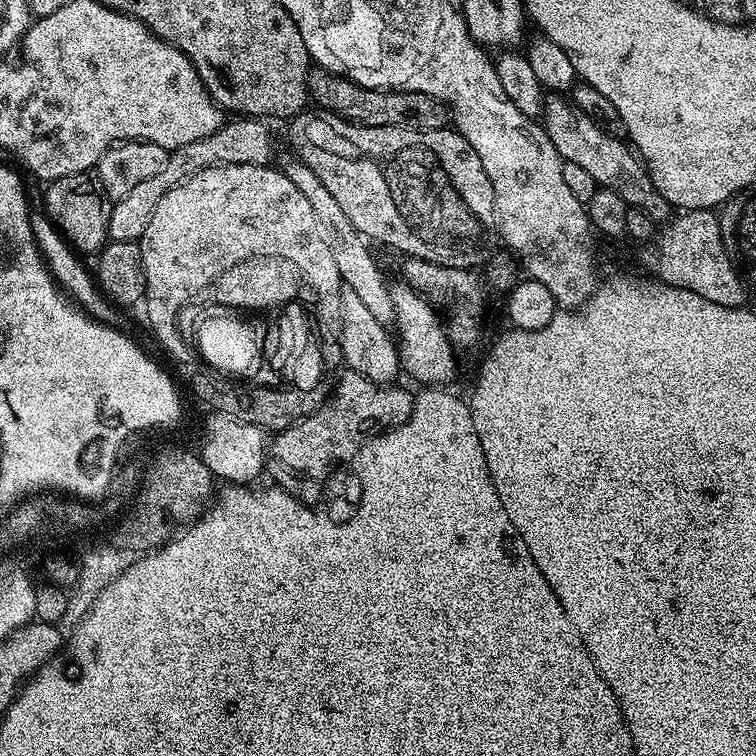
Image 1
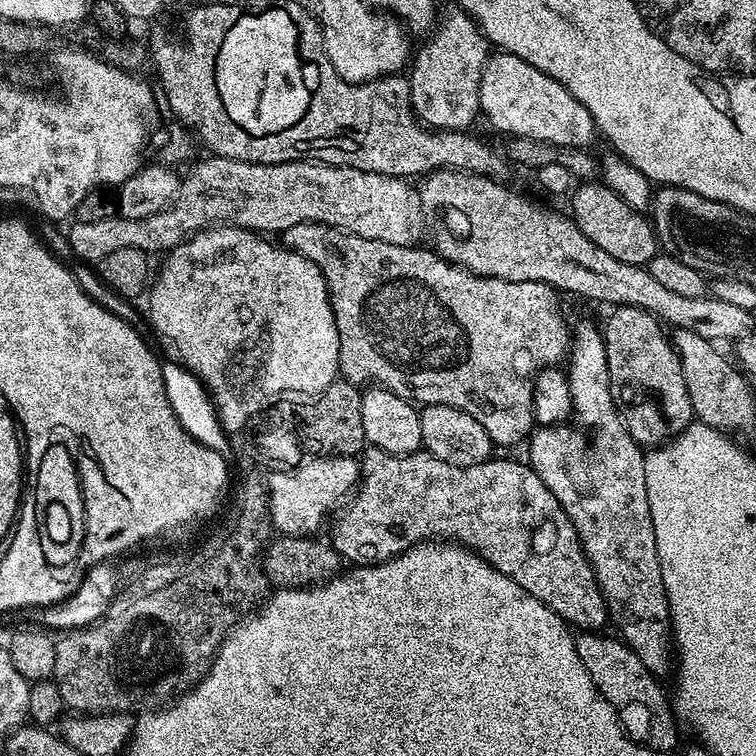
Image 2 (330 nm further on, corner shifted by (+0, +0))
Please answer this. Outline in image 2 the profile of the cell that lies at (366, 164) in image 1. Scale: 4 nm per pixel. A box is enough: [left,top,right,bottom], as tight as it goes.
[418,168,755,342]

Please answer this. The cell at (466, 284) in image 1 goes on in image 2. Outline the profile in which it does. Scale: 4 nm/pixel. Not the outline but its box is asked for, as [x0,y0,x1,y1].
[282,222,570,445]

